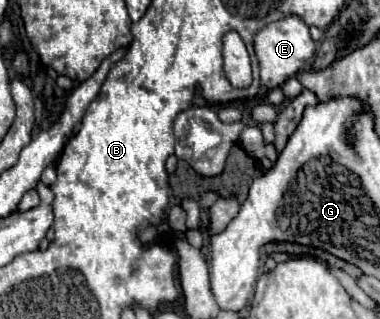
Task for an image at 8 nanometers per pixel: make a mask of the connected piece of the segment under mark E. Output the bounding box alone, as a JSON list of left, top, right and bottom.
[255,17,315,89]

